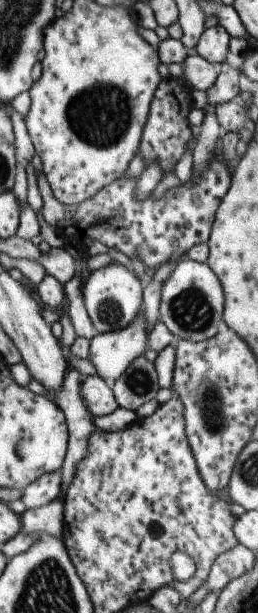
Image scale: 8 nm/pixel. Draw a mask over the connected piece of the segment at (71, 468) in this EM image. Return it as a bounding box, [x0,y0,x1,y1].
[50,368,96,494]

